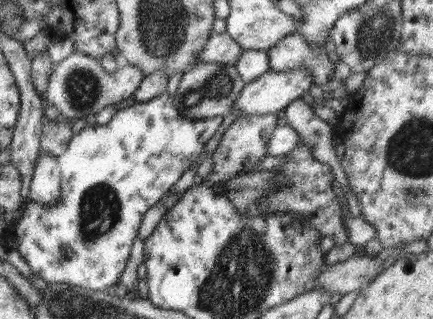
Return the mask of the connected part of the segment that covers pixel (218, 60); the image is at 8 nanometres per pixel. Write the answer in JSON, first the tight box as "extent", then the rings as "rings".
{"extent":[195,32,243,65],"rings":[[[213,32],[195,64],[235,65],[243,51],[226,32]]]}

